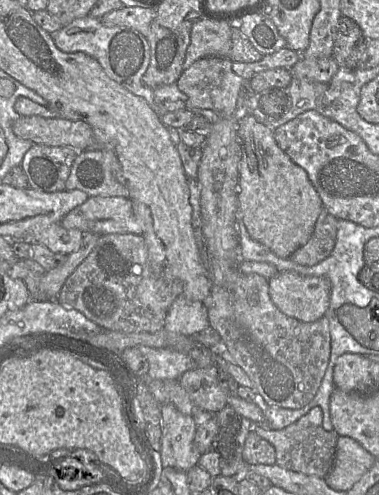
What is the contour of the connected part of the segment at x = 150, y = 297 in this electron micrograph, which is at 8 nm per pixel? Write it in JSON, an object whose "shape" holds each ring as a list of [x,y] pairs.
{"shape":[[[115,233],[100,236],[95,248],[66,279],[56,300],[65,307],[78,310],[102,329],[124,333],[155,333],[163,329],[165,316],[173,301],[182,294],[182,288],[180,281],[154,273],[142,235]]]}

